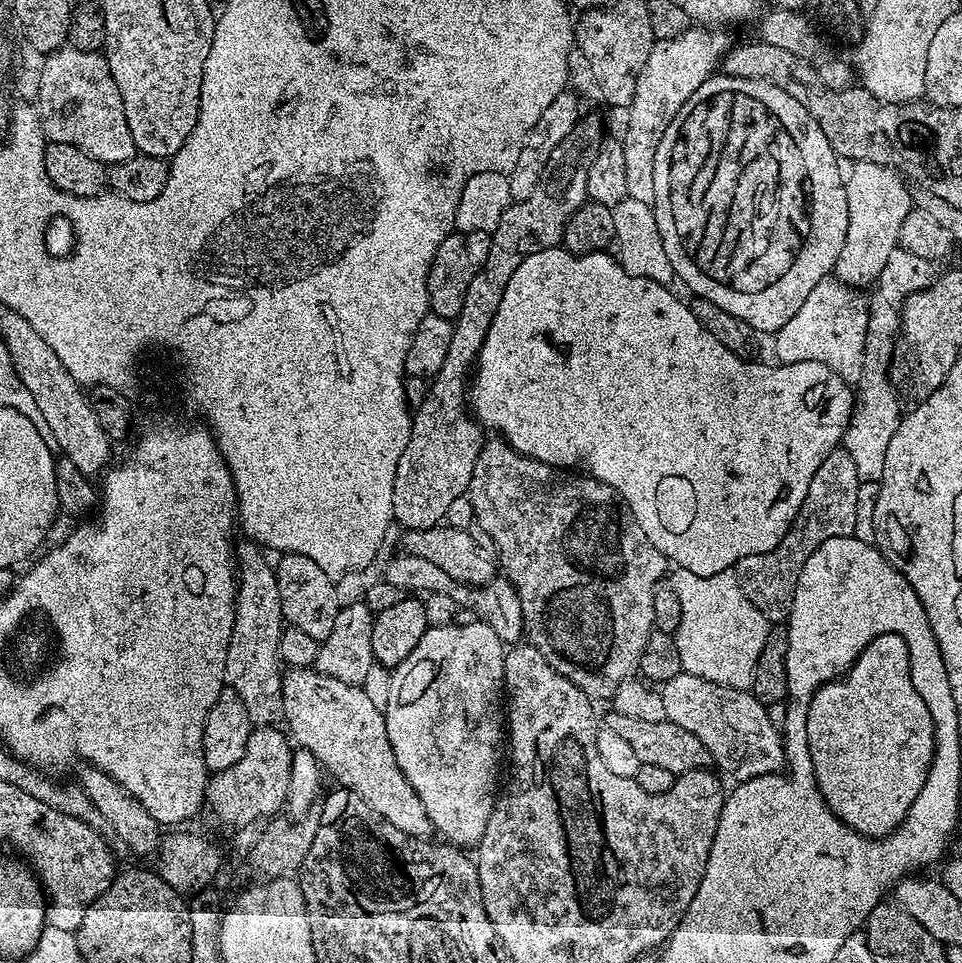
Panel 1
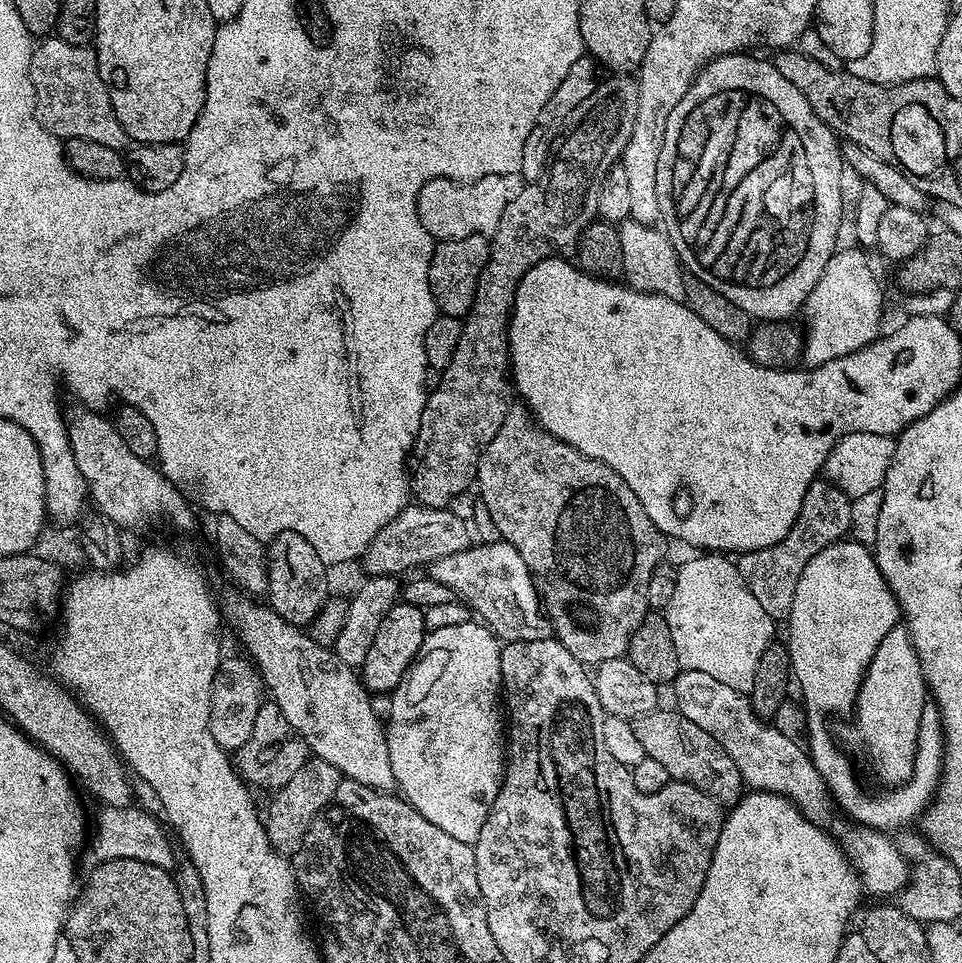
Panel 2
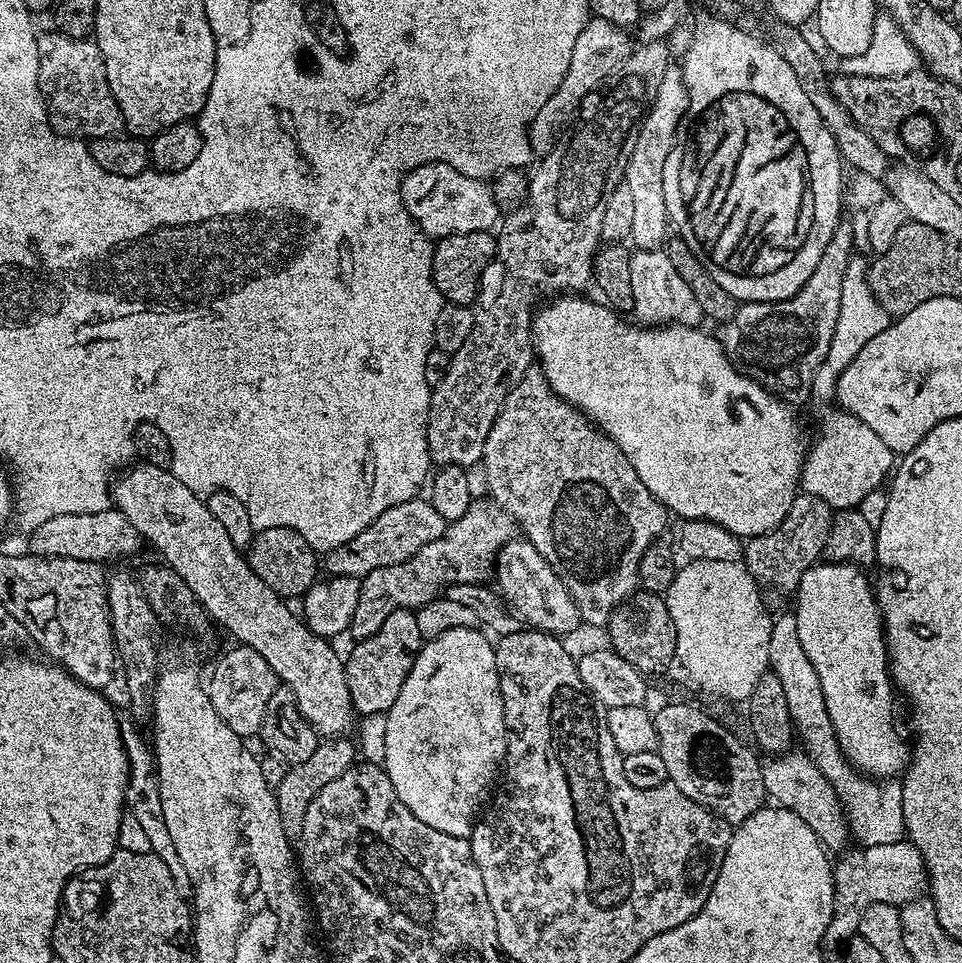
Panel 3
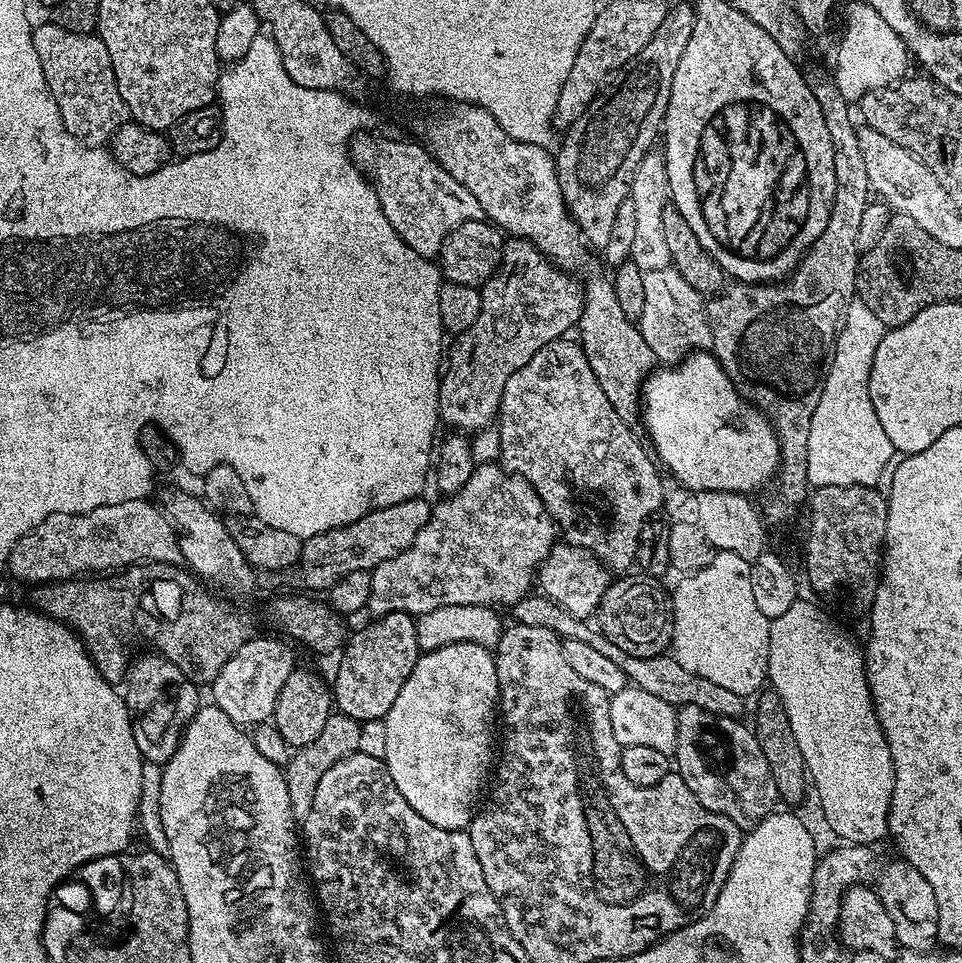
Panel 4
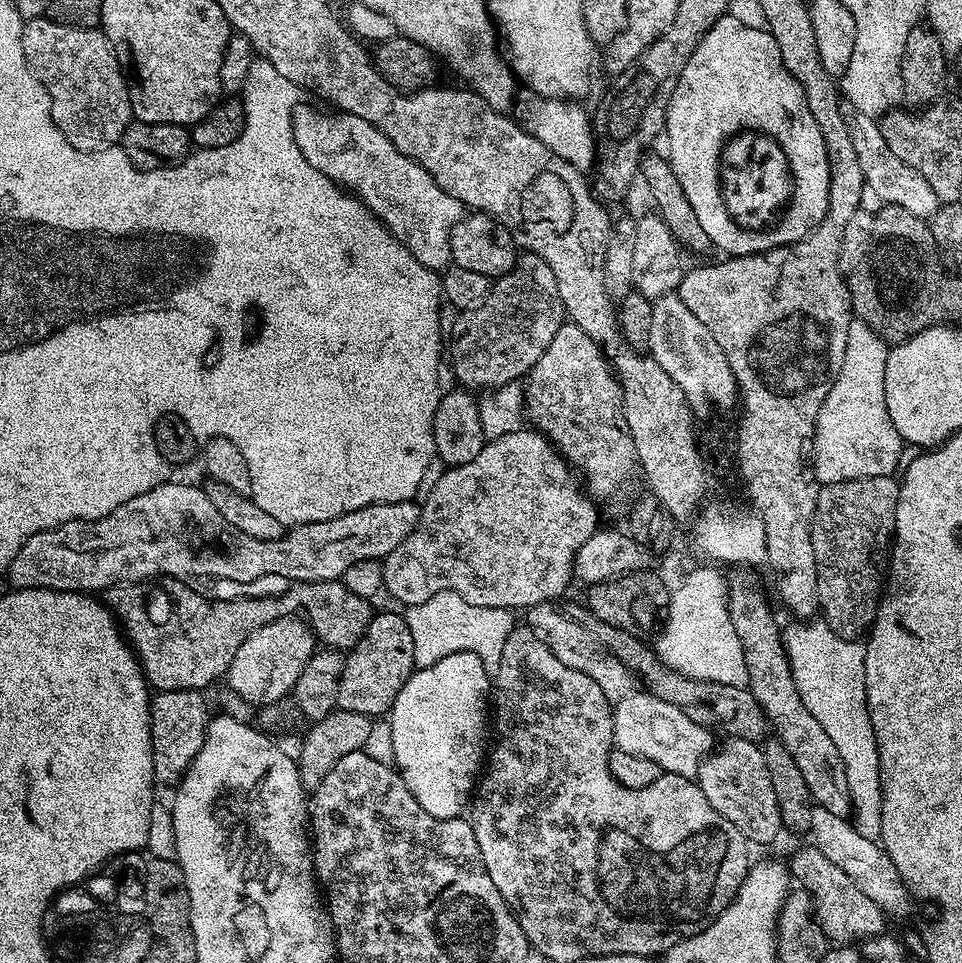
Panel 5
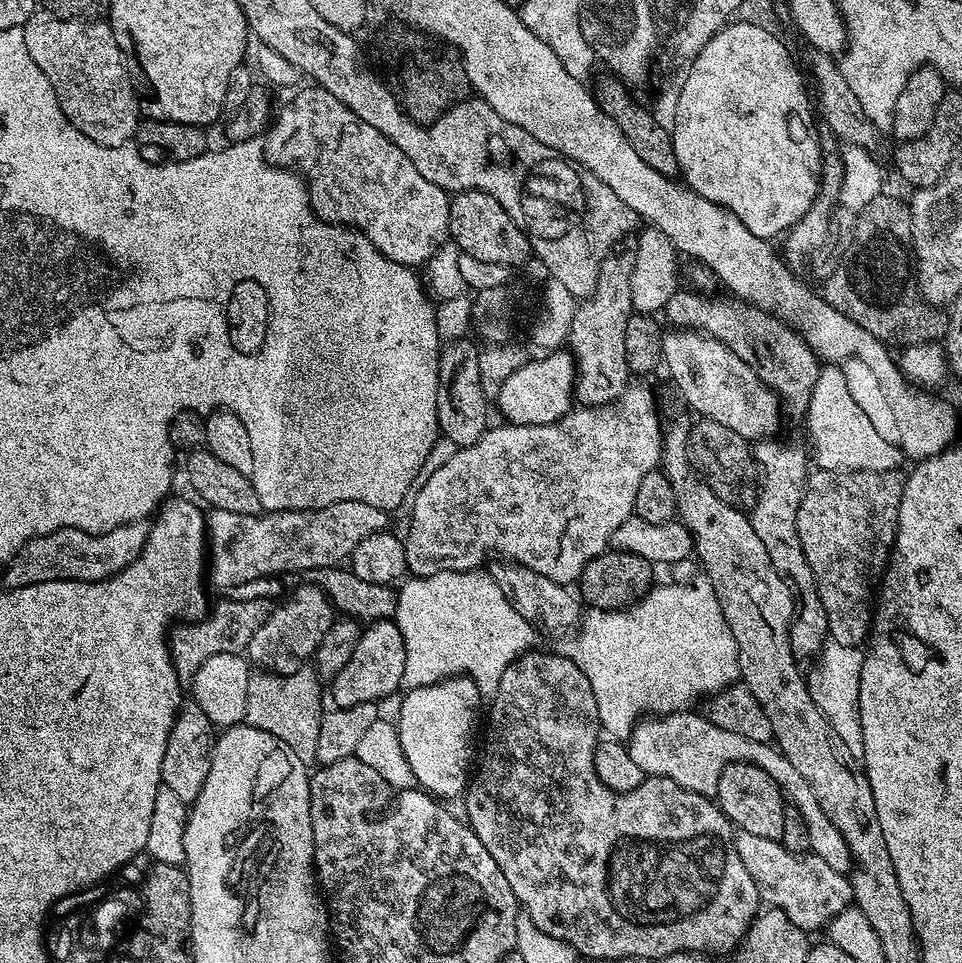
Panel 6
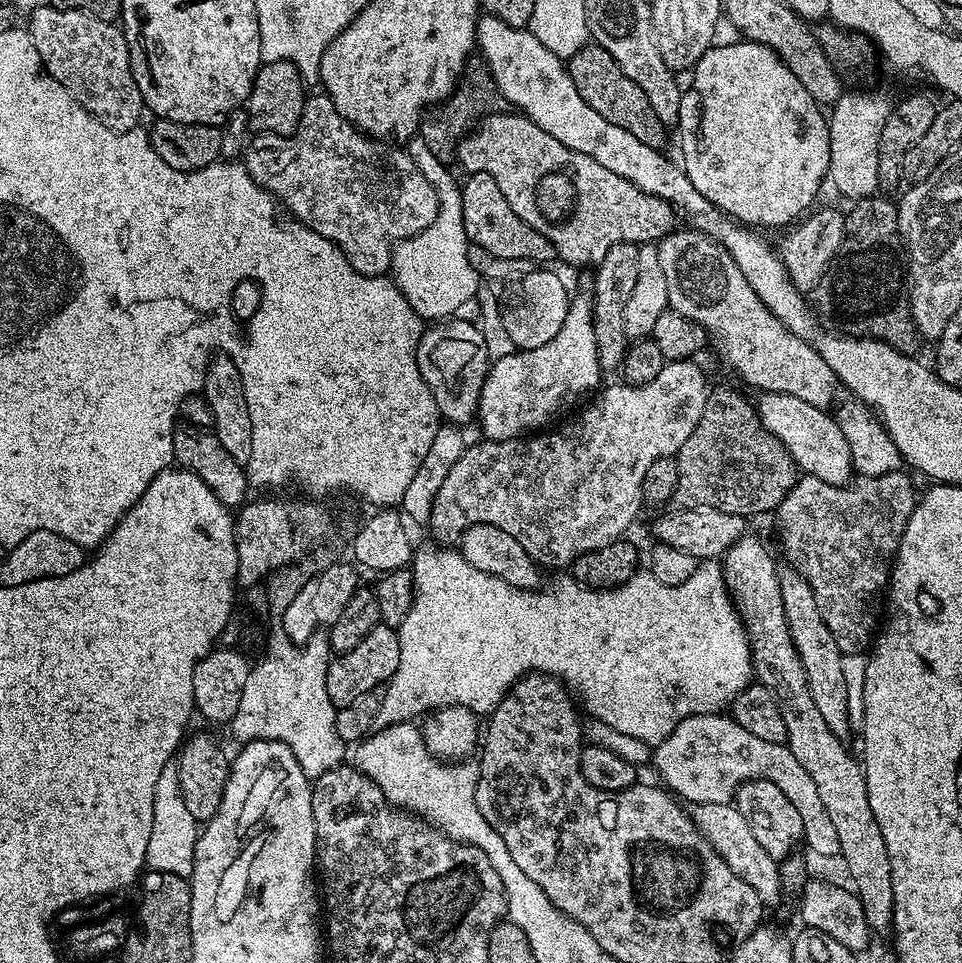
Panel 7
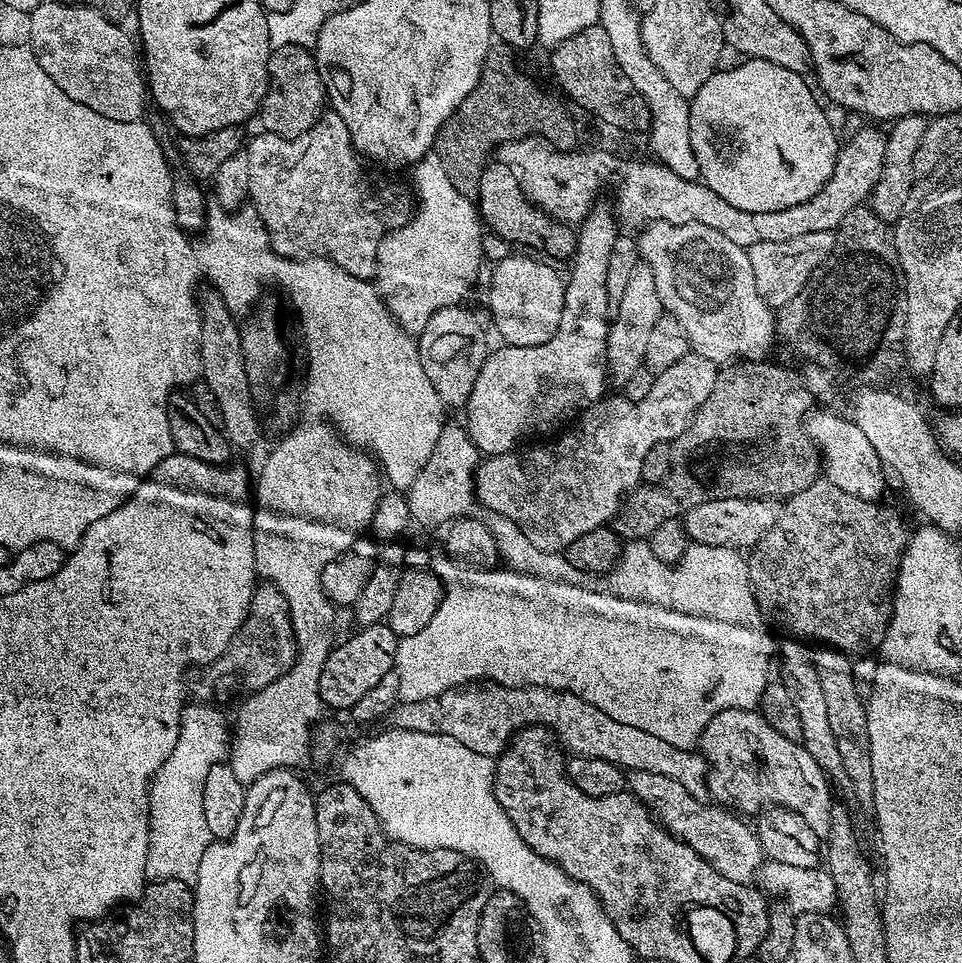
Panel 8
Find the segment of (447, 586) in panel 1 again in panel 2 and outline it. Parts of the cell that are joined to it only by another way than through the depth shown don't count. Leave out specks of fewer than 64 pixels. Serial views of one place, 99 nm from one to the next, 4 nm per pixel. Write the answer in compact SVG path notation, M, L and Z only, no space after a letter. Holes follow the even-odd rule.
M500 539L492 544L473 543L458 554L438 558L427 565L426 576L454 590L456 599L467 604L501 641L546 640L550 625L536 591L532 571L512 544Z

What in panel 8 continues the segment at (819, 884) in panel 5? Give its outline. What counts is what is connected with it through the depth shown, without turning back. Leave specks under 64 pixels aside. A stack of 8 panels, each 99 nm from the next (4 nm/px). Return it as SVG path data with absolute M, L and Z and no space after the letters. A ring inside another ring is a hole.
M650 770L629 771L626 788L648 807L661 828L666 829L675 840L690 846L690 850L698 853L703 860L710 862L710 866L714 866L714 870L718 870L722 878L730 878L730 882L747 885L755 881L756 872L765 855L760 849L760 840L755 831L749 825L747 828L735 811L712 802L703 804L705 801L690 794L690 790L682 786L682 782L674 782L674 778L666 778L662 774L650 774Z

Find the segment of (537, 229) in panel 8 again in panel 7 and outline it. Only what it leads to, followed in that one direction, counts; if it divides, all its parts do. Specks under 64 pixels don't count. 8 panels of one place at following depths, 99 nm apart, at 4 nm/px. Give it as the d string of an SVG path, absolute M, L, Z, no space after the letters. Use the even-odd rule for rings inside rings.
M473 172L467 177L468 181L463 181L460 193L462 194L462 222L468 235L469 241L473 245L482 247L490 255L498 259L510 259L513 262L520 260L553 260L557 259L556 251L552 243L546 238L546 234L538 234L534 226L522 222L514 210L510 210L510 202L506 202L506 194L498 188L498 182L490 178L488 172Z

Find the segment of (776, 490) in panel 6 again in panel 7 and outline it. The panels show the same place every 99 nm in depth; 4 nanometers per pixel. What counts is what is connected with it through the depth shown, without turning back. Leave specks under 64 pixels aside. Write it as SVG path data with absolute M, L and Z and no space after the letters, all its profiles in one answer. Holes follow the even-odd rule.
M792 566L779 569L780 589L782 590L782 610L786 610L786 626L790 626L790 638L794 642L794 650L798 650L798 658L802 662L802 670L806 670L806 682L810 686L810 694L814 698L814 706L822 713L826 726L834 730L841 738L847 737L853 728L847 716L846 679L842 674L844 655L839 648L825 620L825 614L820 611L816 601L816 592L811 582L804 578Z

